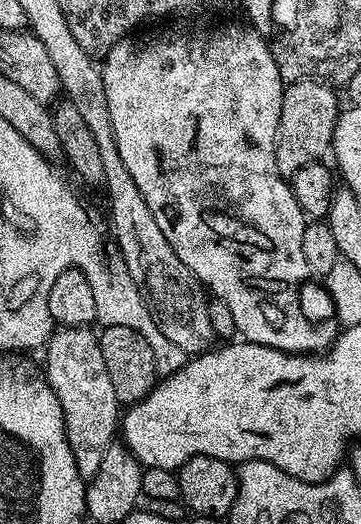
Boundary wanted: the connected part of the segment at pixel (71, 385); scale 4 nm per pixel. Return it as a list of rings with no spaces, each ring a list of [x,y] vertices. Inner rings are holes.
[[[59,326],[44,344],[44,374],[60,401],[68,449],[72,449],[78,475],[87,481],[94,476],[96,469],[100,469],[100,460],[115,442],[116,432],[120,427],[120,404],[112,389],[99,336],[90,330],[89,326]]]

